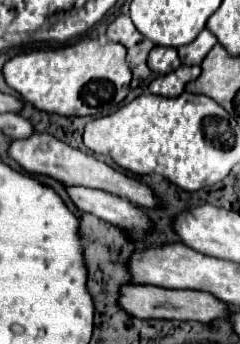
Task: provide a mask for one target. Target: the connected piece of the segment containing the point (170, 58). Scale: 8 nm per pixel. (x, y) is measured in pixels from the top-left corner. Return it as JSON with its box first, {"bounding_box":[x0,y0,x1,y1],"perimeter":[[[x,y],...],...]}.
{"bounding_box":[147,46,181,74],"perimeter":[[[155,46],[151,50],[151,56],[149,56],[147,64],[157,74],[167,74],[167,72],[173,72],[175,68],[181,66],[177,50],[175,48],[167,48],[167,46]]]}

